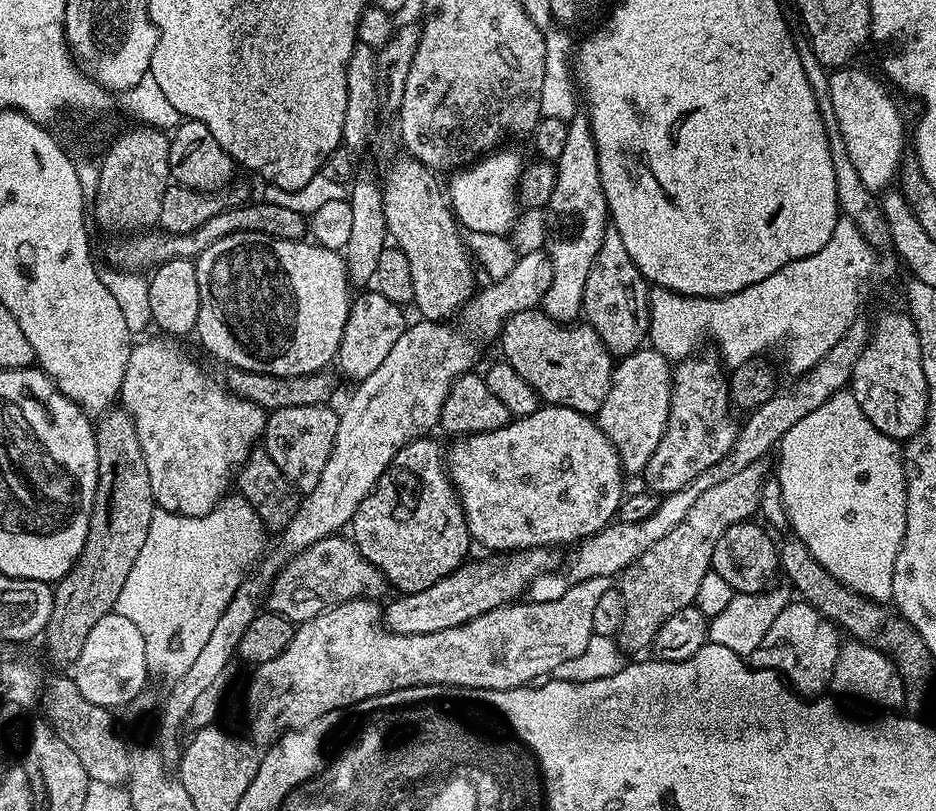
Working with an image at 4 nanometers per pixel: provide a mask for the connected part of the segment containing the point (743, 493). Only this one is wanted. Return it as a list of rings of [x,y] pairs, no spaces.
[[[767,459],[750,462],[746,470],[738,470],[738,474],[718,482],[718,486],[704,490],[686,518],[682,518],[666,538],[654,542],[642,558],[624,569],[618,587],[622,598],[626,598],[626,622],[622,622],[618,643],[625,653],[651,649],[662,622],[666,622],[670,614],[678,614],[678,610],[696,604],[702,578],[712,567],[712,555],[722,534],[736,523],[751,521],[761,511],[760,495],[764,481],[770,476],[768,463]]]

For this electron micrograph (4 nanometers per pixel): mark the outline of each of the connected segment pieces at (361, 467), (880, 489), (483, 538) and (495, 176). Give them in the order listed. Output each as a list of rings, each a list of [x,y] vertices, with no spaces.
[[[417,319],[417,324],[409,323],[404,329],[402,338],[398,338],[398,342],[394,342],[394,346],[390,349],[390,354],[384,361],[382,366],[378,366],[378,370],[374,370],[374,374],[370,374],[366,379],[359,381],[355,385],[356,388],[352,392],[352,397],[348,400],[348,405],[342,408],[340,412],[340,421],[338,422],[338,434],[334,434],[334,450],[330,450],[330,458],[326,462],[325,468],[322,469],[322,478],[318,478],[318,486],[314,486],[314,490],[305,493],[301,499],[299,506],[296,508],[294,517],[287,523],[287,526],[281,531],[282,546],[288,551],[288,554],[301,552],[313,545],[314,542],[320,541],[324,537],[337,535],[351,521],[352,516],[357,512],[361,502],[374,490],[374,486],[378,482],[378,478],[382,478],[382,474],[386,470],[386,466],[390,466],[390,462],[394,458],[394,454],[398,454],[398,450],[402,450],[402,446],[406,446],[412,440],[421,439],[433,427],[434,429],[440,423],[440,415],[442,414],[442,406],[446,402],[446,396],[450,394],[450,390],[454,386],[454,382],[460,376],[469,375],[473,371],[472,363],[476,360],[476,348],[459,332],[456,328],[451,328],[451,323],[441,322],[439,320]]]
[[[845,390],[833,394],[829,400],[822,402],[822,406],[818,406],[818,410],[806,414],[806,418],[802,418],[800,422],[794,422],[794,426],[790,426],[790,430],[786,430],[786,434],[780,439],[778,445],[779,452],[780,465],[777,468],[775,465],[774,476],[781,484],[785,512],[788,515],[787,523],[790,525],[791,530],[793,528],[792,532],[794,536],[808,546],[810,552],[821,563],[821,566],[834,579],[843,583],[853,592],[856,592],[857,595],[879,602],[891,601],[892,571],[894,570],[894,562],[898,558],[900,547],[904,541],[906,506],[908,505],[908,495],[906,494],[908,479],[904,473],[904,450],[901,441],[882,434],[882,430],[878,430],[878,426],[874,426],[874,422],[870,422],[870,418],[866,418],[866,414],[862,414],[862,406],[858,406],[858,402],[854,398],[852,391]]]
[[[542,406],[534,414],[509,419],[506,426],[502,426],[493,432],[486,434],[474,434],[473,436],[461,436],[451,441],[452,449],[449,447],[446,452],[446,463],[448,465],[448,475],[452,478],[452,485],[456,488],[456,493],[460,496],[460,501],[466,514],[468,523],[468,534],[473,541],[476,540],[487,551],[492,554],[507,554],[525,548],[552,548],[556,544],[575,545],[577,542],[585,540],[587,536],[595,536],[596,533],[607,528],[609,524],[617,519],[620,505],[626,495],[624,489],[624,479],[626,473],[624,467],[620,465],[620,456],[616,452],[616,447],[610,442],[610,438],[600,429],[591,415],[570,410],[569,408],[554,408]]]
[[[497,150],[489,152],[487,156],[481,156],[475,164],[469,164],[457,171],[451,177],[452,181],[447,181],[446,196],[451,203],[452,211],[455,212],[459,223],[471,232],[482,231],[487,234],[504,236],[511,233],[518,219],[518,189],[520,187],[520,176],[524,173],[526,160],[523,160],[516,152],[504,152]]]

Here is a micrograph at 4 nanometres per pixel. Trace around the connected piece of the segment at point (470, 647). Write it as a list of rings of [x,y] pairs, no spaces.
[[[607,576],[578,582],[566,595],[554,602],[513,602],[490,610],[462,626],[438,630],[430,634],[398,634],[382,623],[382,608],[375,599],[361,598],[334,606],[314,618],[303,621],[293,631],[290,642],[278,658],[255,665],[248,689],[244,692],[244,712],[248,715],[248,732],[253,744],[268,746],[293,728],[310,726],[318,718],[355,706],[366,698],[396,693],[403,688],[447,686],[453,688],[485,688],[510,690],[522,688],[547,677],[566,658],[578,658],[592,637],[594,609],[602,594],[613,588]]]

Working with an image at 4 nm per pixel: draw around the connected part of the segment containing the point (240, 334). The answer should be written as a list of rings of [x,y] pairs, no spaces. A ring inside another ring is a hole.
[[[239,232],[214,242],[214,246],[210,246],[201,256],[197,256],[195,262],[198,274],[198,298],[200,299],[195,335],[200,336],[205,350],[210,355],[225,360],[225,365],[233,368],[241,368],[247,372],[261,372],[271,376],[305,376],[306,374],[323,372],[329,367],[328,363],[331,360],[333,363],[337,359],[342,342],[342,330],[346,330],[346,318],[349,310],[352,309],[354,299],[353,289],[348,282],[348,267],[345,266],[343,255],[340,252],[322,248],[315,242],[275,240],[266,234]]]

